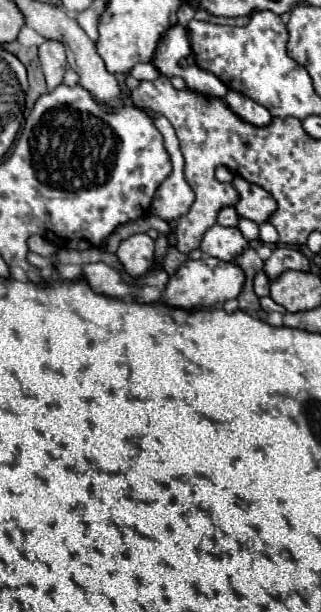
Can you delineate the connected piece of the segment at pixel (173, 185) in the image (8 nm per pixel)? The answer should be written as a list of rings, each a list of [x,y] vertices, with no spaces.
[[[142,109],[142,111],[152,119],[154,127],[162,133],[164,147],[166,147],[166,151],[170,155],[170,163],[172,163],[172,173],[156,191],[156,197],[154,197],[150,209],[156,217],[164,219],[166,223],[172,223],[188,213],[188,209],[194,201],[194,193],[192,193],[190,185],[184,181],[184,157],[180,153],[176,133],[174,133],[170,121],[164,115],[158,115],[150,109]]]

